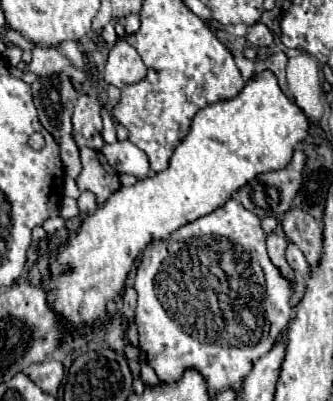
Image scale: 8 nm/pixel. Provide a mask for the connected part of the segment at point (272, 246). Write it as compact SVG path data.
M271 233L267 237L267 251L269 251L269 259L273 261L273 265L277 265L281 269L281 273L287 279L295 279L295 273L291 271L291 267L285 261L285 249L287 249L287 237L285 235L277 235Z

